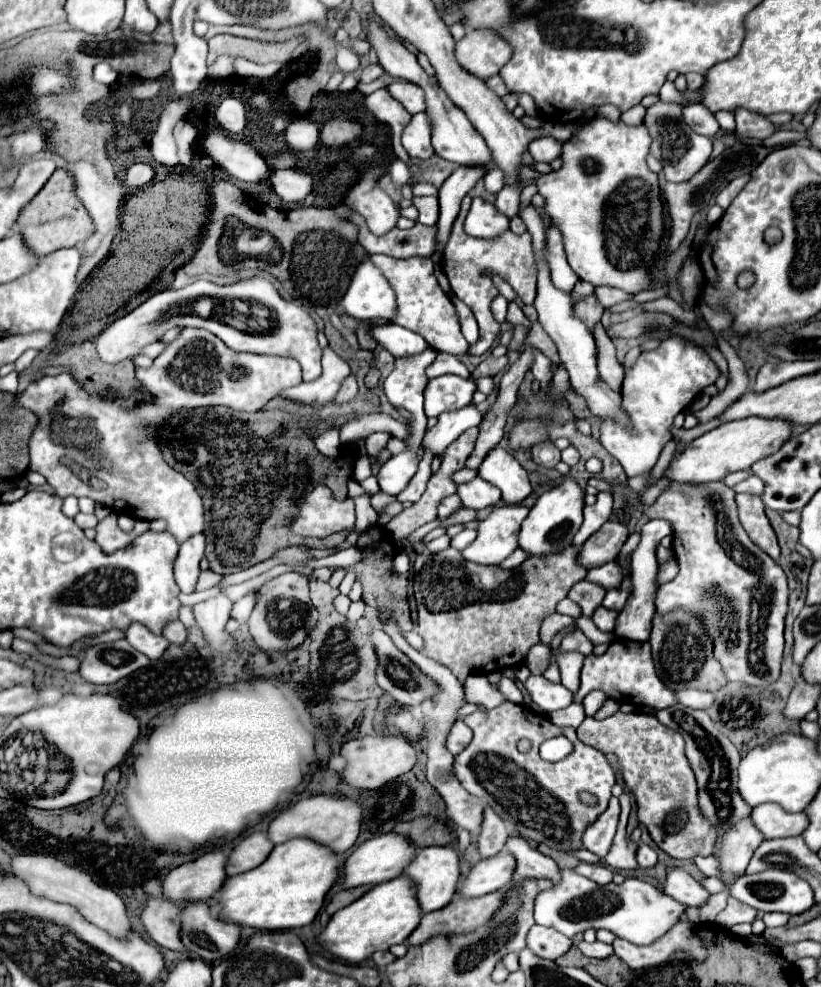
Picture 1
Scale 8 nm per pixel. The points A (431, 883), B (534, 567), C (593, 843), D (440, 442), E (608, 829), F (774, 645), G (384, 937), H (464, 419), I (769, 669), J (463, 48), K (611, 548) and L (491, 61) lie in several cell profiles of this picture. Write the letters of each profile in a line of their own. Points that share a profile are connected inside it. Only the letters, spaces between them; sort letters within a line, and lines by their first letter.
A
B
C E
D H
F I
G
J L
K

